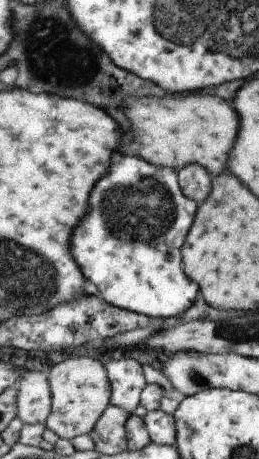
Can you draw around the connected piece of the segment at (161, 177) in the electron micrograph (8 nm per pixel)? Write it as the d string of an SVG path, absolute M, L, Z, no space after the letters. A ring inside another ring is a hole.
M116 155L108 179L92 191L92 211L88 211L88 219L80 223L80 231L76 231L72 253L80 259L80 267L84 267L88 281L109 304L169 322L194 303L198 291L196 283L184 275L180 261L180 245L184 243L194 211L196 203L184 199L172 169L148 167L144 159L136 159L134 155ZM148 171L152 171L152 175L148 175ZM168 231L172 231L174 237L168 237ZM118 237L126 237L130 243Z

